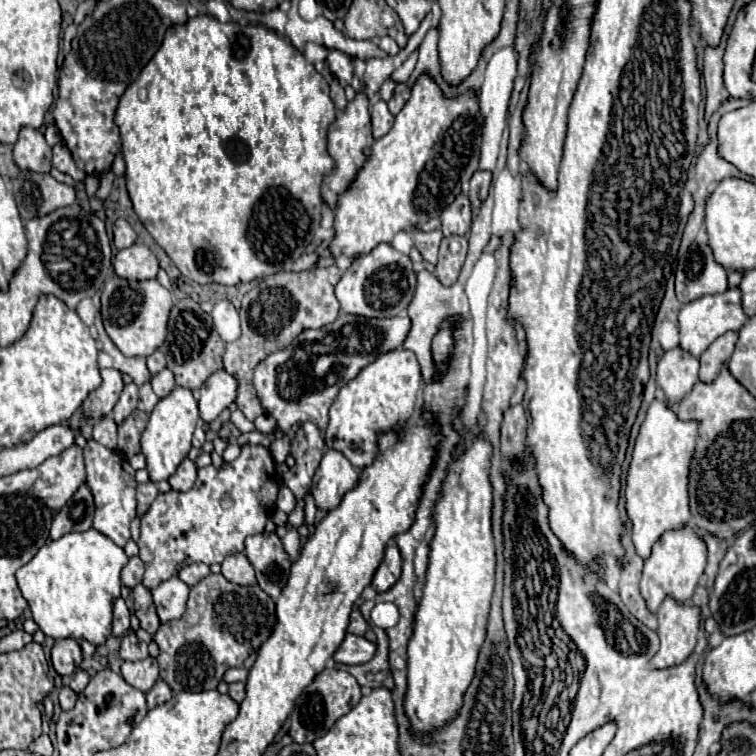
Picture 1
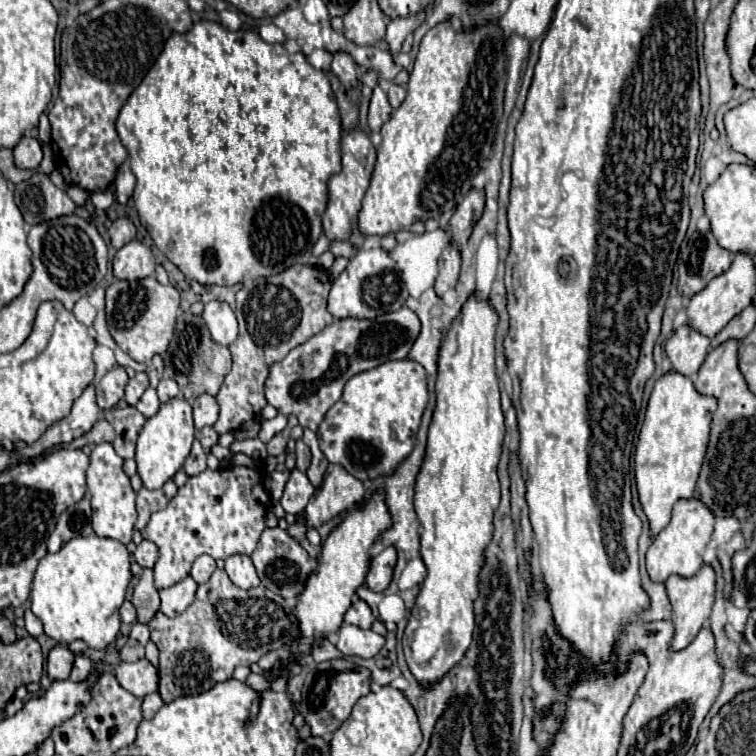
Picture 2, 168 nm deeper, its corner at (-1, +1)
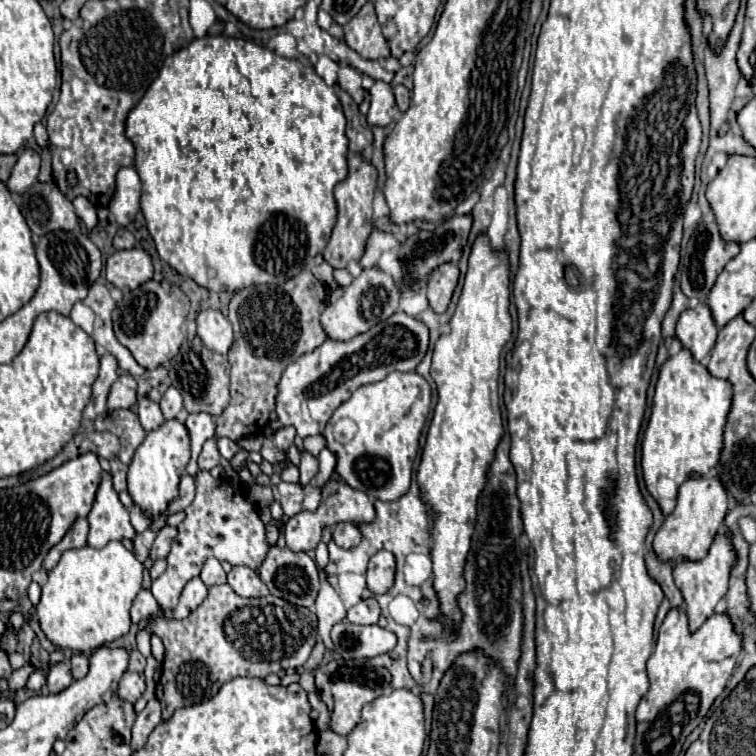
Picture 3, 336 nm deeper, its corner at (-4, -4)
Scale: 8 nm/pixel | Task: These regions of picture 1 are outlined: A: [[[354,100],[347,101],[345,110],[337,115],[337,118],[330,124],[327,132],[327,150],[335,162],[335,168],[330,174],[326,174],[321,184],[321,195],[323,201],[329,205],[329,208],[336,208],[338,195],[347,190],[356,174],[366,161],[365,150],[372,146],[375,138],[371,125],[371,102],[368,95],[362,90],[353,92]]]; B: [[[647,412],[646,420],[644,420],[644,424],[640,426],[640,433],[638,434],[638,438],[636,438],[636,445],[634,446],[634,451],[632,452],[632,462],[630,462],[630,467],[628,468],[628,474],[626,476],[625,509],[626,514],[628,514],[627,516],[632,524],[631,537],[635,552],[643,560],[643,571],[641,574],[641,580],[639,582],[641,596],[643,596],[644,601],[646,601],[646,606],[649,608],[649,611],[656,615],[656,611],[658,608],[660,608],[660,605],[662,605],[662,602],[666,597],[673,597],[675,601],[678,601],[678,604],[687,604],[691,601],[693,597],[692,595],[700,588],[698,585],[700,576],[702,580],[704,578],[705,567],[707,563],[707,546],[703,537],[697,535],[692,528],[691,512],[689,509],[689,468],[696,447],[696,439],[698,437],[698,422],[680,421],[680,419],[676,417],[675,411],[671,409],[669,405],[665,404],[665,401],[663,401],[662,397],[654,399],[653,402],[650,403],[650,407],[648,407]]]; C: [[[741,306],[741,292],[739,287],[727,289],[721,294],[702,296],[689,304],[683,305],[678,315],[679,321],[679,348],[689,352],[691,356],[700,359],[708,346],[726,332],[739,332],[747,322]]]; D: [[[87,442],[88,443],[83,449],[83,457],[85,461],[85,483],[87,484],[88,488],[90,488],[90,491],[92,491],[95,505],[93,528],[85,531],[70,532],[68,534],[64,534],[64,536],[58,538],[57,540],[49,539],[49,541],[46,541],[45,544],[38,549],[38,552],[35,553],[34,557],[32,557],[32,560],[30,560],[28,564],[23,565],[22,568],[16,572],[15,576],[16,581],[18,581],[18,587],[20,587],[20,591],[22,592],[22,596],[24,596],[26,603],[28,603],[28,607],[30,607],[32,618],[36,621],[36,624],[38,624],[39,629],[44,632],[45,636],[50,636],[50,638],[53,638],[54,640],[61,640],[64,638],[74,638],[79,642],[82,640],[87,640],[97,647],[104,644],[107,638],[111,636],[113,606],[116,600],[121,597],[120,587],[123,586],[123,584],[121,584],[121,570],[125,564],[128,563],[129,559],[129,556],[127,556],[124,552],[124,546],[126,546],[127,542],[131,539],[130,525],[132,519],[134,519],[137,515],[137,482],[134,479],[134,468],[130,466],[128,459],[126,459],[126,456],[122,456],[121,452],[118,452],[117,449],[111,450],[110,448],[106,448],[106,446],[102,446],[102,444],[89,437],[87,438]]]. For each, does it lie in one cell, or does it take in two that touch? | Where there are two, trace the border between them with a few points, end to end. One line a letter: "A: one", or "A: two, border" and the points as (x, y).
A: one
B: two, border (691, 526), (665, 531), (653, 543), (650, 553), (644, 561)
C: one
D: two, border (93, 528), (109, 537), (123, 549)

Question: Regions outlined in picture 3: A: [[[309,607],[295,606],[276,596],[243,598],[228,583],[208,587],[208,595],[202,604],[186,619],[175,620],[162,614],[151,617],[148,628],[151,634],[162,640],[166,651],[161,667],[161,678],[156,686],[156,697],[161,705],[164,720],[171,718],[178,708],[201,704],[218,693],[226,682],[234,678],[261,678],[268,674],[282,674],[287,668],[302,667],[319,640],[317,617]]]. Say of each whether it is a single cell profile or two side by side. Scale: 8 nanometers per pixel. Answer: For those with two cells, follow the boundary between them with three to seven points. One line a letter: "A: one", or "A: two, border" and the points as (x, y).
A: one

